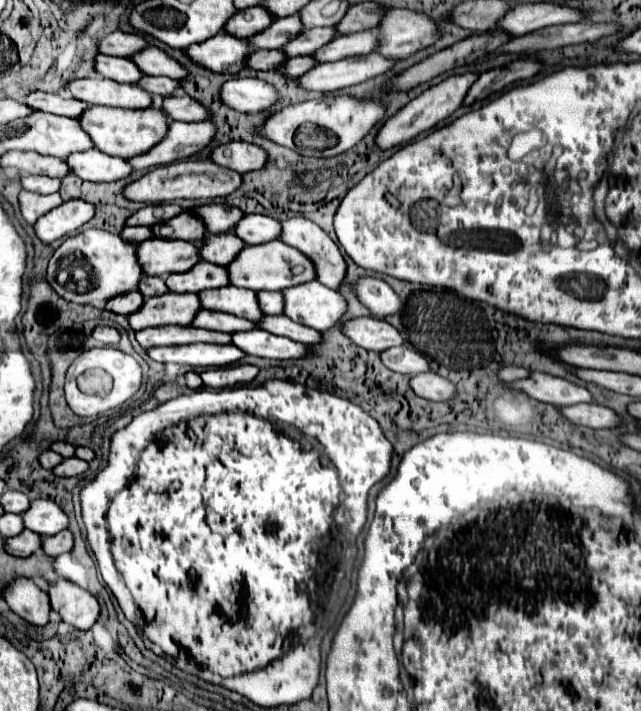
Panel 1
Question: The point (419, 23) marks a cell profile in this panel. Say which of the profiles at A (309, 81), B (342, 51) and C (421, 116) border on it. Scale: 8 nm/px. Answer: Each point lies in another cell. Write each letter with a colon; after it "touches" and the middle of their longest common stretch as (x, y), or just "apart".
A: touches (384, 57)
B: touches (378, 38)
C: apart

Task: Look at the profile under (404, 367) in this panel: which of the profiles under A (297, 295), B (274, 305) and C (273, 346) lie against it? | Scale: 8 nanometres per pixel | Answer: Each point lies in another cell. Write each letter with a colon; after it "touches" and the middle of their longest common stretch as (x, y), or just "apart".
A: apart
B: apart
C: apart

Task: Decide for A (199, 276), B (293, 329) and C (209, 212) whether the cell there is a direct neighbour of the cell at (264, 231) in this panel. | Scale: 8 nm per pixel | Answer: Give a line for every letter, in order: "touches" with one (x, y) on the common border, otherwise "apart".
A: apart
B: apart
C: touches (237, 221)

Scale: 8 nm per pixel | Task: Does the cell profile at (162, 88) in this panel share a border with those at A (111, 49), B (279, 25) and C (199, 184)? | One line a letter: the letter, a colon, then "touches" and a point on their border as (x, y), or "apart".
A: apart
B: apart
C: apart

